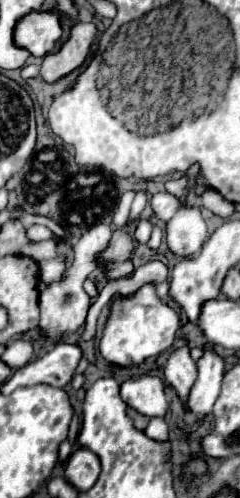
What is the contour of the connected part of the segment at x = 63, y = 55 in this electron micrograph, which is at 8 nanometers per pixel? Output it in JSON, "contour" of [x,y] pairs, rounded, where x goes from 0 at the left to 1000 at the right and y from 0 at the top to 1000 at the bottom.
{"contour":[[[321,44],[296,60],[288,80],[254,92],[246,104],[213,104],[179,116],[171,153],[188,165],[229,165],[329,133],[354,129],[363,112],[379,108],[388,88],[404,84],[404,52],[396,48],[338,48]]]}

